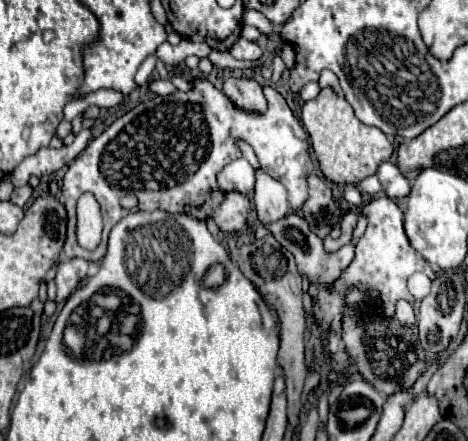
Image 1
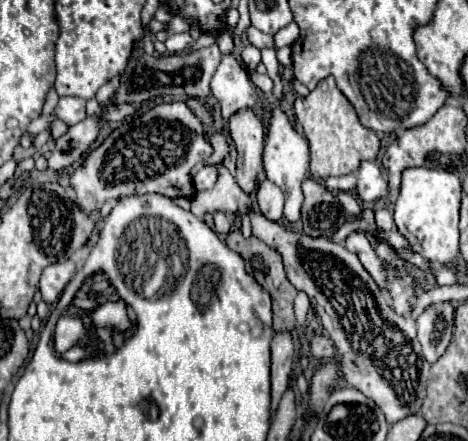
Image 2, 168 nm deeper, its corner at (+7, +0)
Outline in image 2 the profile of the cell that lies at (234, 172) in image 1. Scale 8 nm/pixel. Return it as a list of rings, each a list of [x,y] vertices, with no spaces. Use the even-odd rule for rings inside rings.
[[[204,164],[204,168],[200,168],[198,174],[194,176],[194,186],[198,190],[208,190],[212,188],[214,182],[216,182],[216,168],[212,168],[210,164]]]

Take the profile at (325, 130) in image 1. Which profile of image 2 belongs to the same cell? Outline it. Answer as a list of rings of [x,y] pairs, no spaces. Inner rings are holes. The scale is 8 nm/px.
[[[332,76],[318,82],[318,86],[308,96],[298,96],[294,102],[296,120],[304,130],[310,144],[310,172],[316,180],[324,176],[344,176],[354,174],[362,160],[374,160],[380,150],[380,140],[376,132],[362,126],[354,106],[338,90]]]

